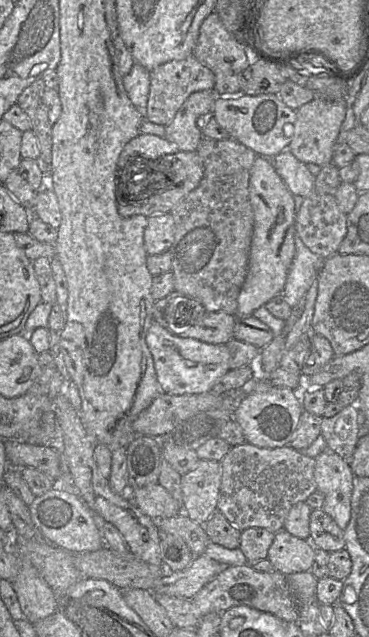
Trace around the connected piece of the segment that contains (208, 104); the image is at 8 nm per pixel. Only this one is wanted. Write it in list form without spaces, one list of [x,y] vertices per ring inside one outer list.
[[[214,89],[193,92],[188,96],[180,109],[177,111],[173,120],[165,126],[165,139],[175,143],[180,151],[196,151],[203,135],[201,131],[201,121],[205,121],[212,116],[213,102],[217,98]]]

